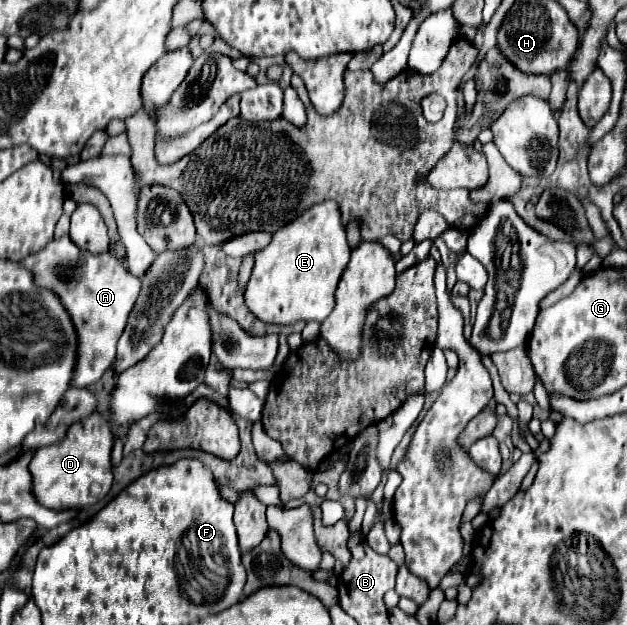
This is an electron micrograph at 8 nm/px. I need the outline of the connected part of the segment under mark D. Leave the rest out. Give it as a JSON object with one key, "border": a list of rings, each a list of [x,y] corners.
{"border":[[[95,411],[91,417],[73,423],[61,443],[37,449],[29,465],[37,501],[49,509],[83,509],[101,501],[109,493],[113,481],[113,441],[111,425]]]}

